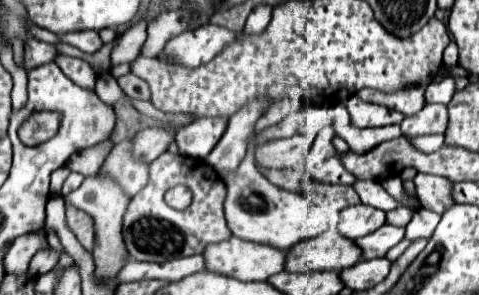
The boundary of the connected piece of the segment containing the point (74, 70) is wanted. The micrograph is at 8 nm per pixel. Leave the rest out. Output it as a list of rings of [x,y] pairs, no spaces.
[[[57,56],[57,66],[65,72],[65,76],[69,76],[75,84],[83,86],[83,88],[95,88],[95,80],[97,74],[93,72],[93,68],[79,60],[79,58],[71,58],[71,56]]]

